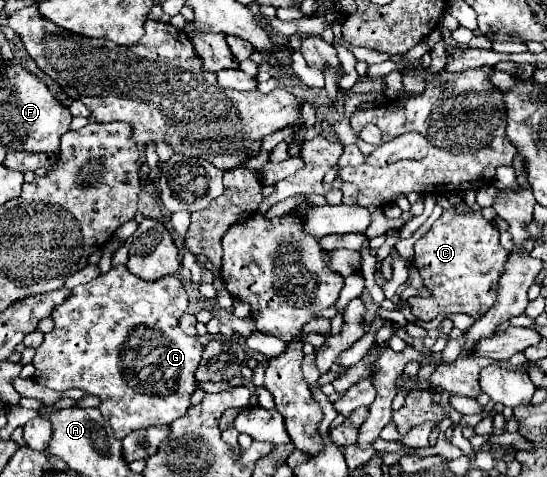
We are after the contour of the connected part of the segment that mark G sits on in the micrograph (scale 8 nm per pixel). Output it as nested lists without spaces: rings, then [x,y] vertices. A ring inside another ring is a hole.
[[[120,264],[120,266],[112,266],[108,272],[100,274],[98,278],[90,280],[88,284],[76,286],[76,288],[72,290],[70,298],[68,298],[62,306],[54,308],[52,320],[54,320],[56,326],[54,326],[54,330],[52,330],[50,334],[44,334],[42,346],[36,348],[36,356],[34,356],[34,362],[32,362],[34,368],[36,368],[34,380],[36,380],[38,384],[42,384],[42,386],[48,386],[48,388],[56,390],[56,392],[66,392],[66,390],[70,390],[70,388],[80,388],[80,390],[84,390],[86,394],[98,396],[98,398],[102,400],[102,406],[100,406],[100,408],[102,408],[102,416],[110,422],[114,436],[120,438],[120,440],[122,440],[124,436],[128,436],[130,432],[134,432],[134,430],[144,430],[144,428],[150,428],[150,426],[168,426],[168,424],[172,424],[176,418],[184,416],[184,414],[188,412],[188,408],[190,408],[190,396],[192,396],[192,392],[196,390],[194,370],[198,368],[198,362],[200,362],[202,350],[204,350],[198,338],[186,336],[186,334],[180,330],[180,326],[178,326],[178,320],[180,320],[180,316],[186,312],[186,306],[188,306],[188,296],[186,296],[184,282],[178,280],[174,274],[166,274],[166,276],[160,276],[158,280],[148,282],[148,280],[142,280],[142,278],[134,276],[132,272],[128,272],[128,268],[122,266],[122,264]],[[44,358],[48,358],[50,364],[46,364]]]

